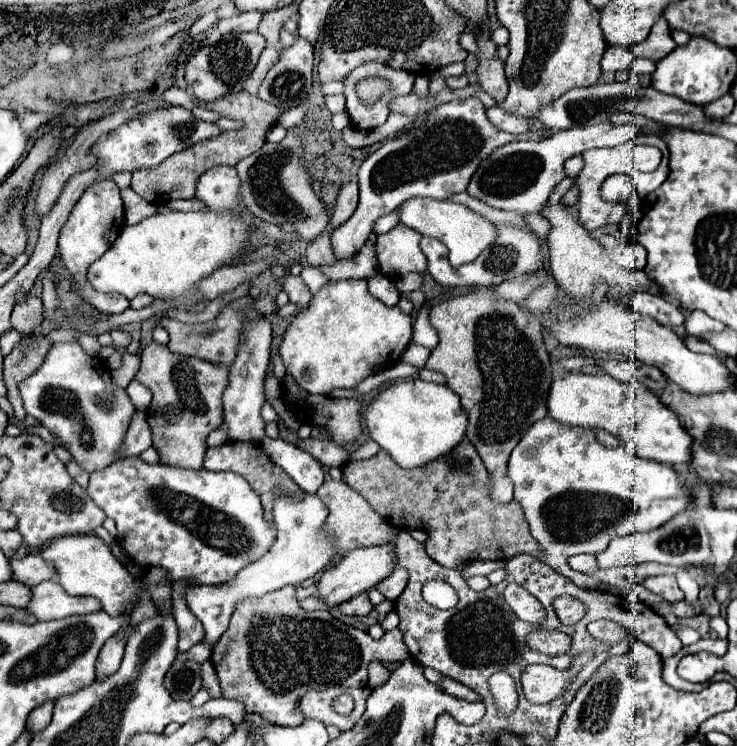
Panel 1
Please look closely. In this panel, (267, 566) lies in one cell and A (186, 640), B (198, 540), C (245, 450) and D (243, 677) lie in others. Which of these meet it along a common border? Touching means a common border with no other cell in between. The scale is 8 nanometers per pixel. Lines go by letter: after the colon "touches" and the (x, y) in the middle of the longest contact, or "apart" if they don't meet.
A: touches (194, 613)
B: touches (246, 565)
C: touches (274, 496)
D: touches (248, 597)

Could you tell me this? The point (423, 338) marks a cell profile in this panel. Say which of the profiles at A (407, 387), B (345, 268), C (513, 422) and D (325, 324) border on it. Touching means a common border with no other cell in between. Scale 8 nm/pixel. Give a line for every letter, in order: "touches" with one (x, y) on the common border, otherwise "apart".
A: apart
B: apart
C: touches (433, 329)
D: touches (412, 331)

